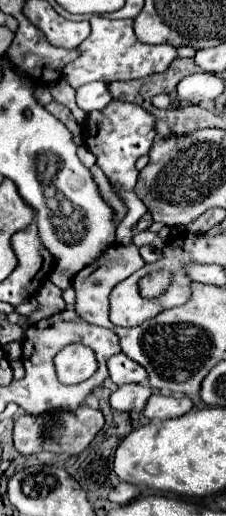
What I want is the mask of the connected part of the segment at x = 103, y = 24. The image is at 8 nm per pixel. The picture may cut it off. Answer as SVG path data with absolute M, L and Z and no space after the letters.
M105 17L91 19L91 35L79 45L79 59L69 63L63 71L65 81L75 89L91 81L129 81L129 79L143 79L155 73L165 73L171 63L177 59L177 49L173 45L145 45L133 33L131 19L111 21Z

